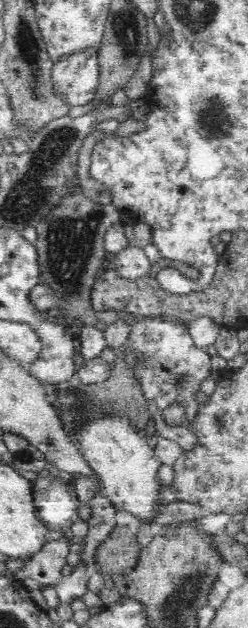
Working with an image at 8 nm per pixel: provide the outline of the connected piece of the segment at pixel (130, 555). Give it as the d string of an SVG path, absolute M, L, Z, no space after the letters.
M121 527L119 531L111 533L109 539L99 547L97 565L101 574L107 573L109 576L132 573L139 563L141 551L135 533L127 527Z

